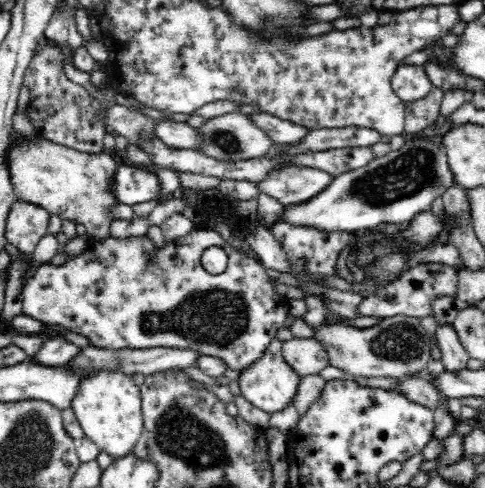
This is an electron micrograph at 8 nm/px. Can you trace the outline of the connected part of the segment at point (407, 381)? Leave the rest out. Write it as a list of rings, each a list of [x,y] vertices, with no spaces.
[[[418,376],[402,378],[402,381],[393,390],[424,407],[434,410],[438,406],[445,406],[447,409],[447,398],[444,395],[441,396],[434,385],[424,378],[418,378]]]

